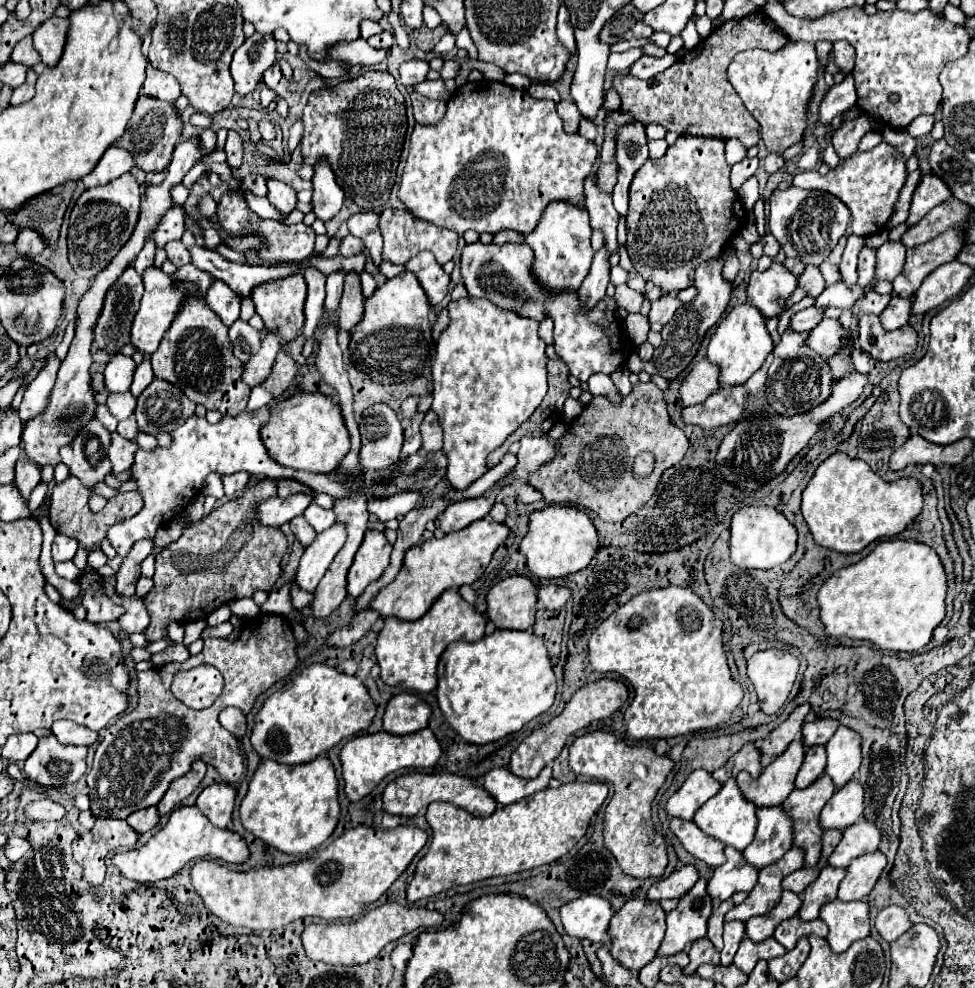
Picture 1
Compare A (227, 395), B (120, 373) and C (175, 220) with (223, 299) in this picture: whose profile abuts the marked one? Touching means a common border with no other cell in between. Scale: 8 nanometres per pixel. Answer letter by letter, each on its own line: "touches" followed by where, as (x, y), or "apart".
A: touches (216, 314)
B: apart
C: apart

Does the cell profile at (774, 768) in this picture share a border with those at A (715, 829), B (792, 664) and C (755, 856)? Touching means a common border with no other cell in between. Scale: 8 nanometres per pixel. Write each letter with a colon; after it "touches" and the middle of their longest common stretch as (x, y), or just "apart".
A: touches (743, 793)
B: apart
C: touches (769, 806)

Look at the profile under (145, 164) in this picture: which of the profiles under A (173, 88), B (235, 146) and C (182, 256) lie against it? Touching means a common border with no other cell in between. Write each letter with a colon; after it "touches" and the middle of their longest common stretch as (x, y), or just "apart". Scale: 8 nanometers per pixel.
A: touches (157, 97)
B: apart
C: apart

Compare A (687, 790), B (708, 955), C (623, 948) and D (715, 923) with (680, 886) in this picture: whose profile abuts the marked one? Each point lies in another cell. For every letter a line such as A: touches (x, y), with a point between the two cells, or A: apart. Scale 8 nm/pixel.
A: apart
B: apart
C: touches (653, 900)
D: apart

